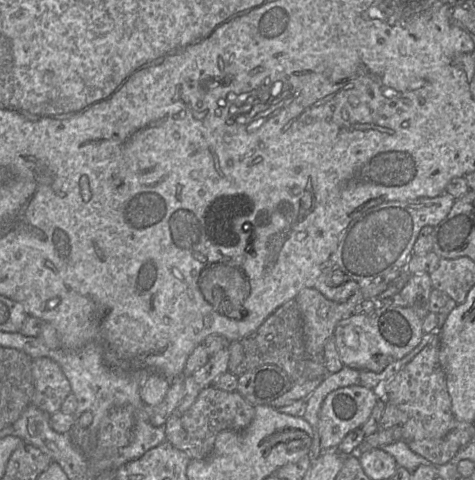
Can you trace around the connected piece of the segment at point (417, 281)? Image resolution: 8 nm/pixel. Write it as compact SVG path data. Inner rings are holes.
M416 273L409 277L399 294L406 301L406 306L423 320L430 312L429 297L432 289L429 274Z

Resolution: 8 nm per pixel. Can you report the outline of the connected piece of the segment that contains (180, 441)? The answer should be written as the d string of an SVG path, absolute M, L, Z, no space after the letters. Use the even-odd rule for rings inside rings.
M214 386L202 389L193 405L182 415L172 414L164 425L166 441L185 452L191 460L206 458L212 451L216 436L223 430L242 430L250 425L254 406L237 391L226 392Z

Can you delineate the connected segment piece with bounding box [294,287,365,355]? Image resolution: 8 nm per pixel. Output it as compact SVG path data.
M311 287L300 291L294 300L302 318L305 348L310 355L321 355L338 322L353 314L355 306L365 299L361 291L357 291L346 301L338 303L327 299L317 289Z

